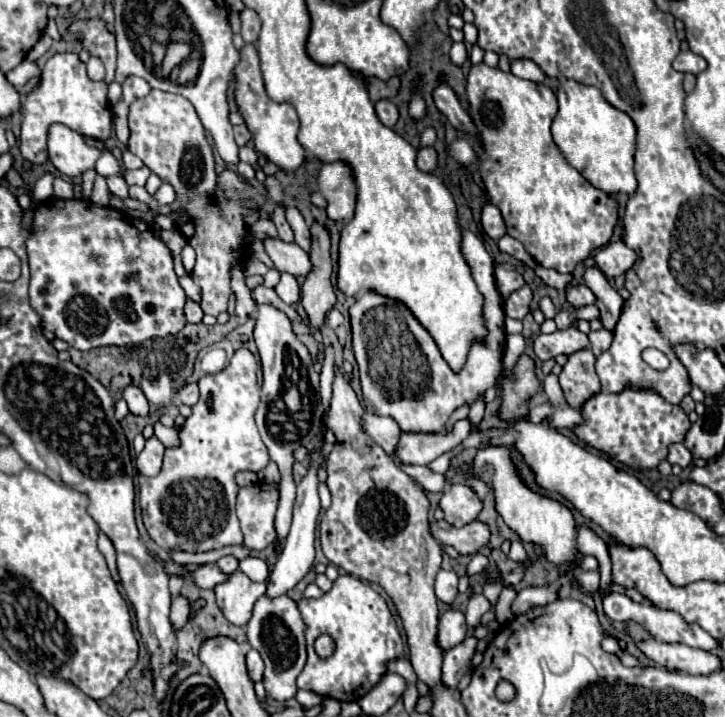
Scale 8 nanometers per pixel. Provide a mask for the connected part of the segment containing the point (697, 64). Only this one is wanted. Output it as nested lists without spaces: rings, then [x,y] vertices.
[[[686,50],[686,52],[680,52],[678,56],[676,56],[676,60],[674,60],[674,68],[678,70],[678,72],[692,72],[692,74],[700,74],[702,70],[706,70],[706,60],[702,58],[702,56],[698,56],[698,54],[694,54],[694,52],[690,52],[690,50]]]

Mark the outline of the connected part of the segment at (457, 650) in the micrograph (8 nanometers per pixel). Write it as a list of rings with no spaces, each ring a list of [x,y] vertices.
[[[468,636],[462,644],[454,646],[452,650],[448,650],[444,654],[442,682],[446,686],[456,686],[460,682],[460,678],[468,672],[470,660],[472,660],[472,656],[476,652],[476,644],[478,644],[478,638],[476,636]]]

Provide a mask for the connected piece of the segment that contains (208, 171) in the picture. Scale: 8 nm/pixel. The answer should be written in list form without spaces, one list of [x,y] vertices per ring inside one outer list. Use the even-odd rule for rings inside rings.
[[[152,90],[148,96],[136,100],[130,106],[130,140],[128,150],[136,154],[162,182],[172,184],[176,190],[176,202],[172,210],[180,210],[192,194],[210,194],[216,188],[214,154],[206,140],[204,126],[194,106],[180,94]]]

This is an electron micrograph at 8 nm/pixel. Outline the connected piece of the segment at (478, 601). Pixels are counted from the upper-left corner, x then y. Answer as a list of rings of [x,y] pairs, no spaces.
[[[474,594],[468,602],[468,608],[466,608],[466,622],[470,628],[476,628],[480,626],[480,618],[484,614],[484,594]]]

